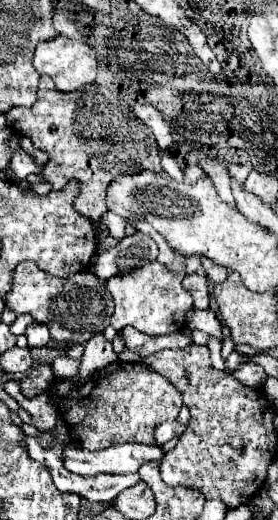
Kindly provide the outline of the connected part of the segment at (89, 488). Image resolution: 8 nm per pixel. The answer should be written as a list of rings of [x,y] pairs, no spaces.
[[[24,437],[24,449],[28,451],[28,455],[34,459],[34,461],[40,461],[52,475],[52,481],[56,485],[58,491],[64,491],[64,493],[76,493],[80,495],[82,499],[88,499],[88,501],[94,501],[94,503],[112,503],[116,499],[116,495],[132,485],[136,485],[140,481],[140,475],[138,473],[98,473],[98,475],[74,475],[70,471],[66,471],[66,467],[62,467],[62,459],[58,459],[58,455],[62,455],[62,447],[64,445],[54,445],[50,449],[42,449],[34,437]]]

